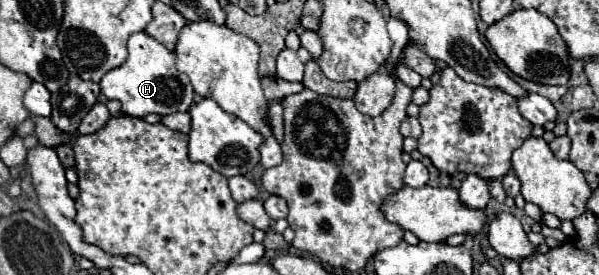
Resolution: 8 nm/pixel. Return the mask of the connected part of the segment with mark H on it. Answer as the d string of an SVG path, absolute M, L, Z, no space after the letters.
M135 32L129 36L127 42L129 58L119 66L107 72L101 80L101 92L111 100L119 100L123 114L143 118L145 114L173 114L173 112L185 112L193 104L193 86L187 78L187 74L181 74L175 68L175 54L167 50L163 44L153 40L145 32Z

